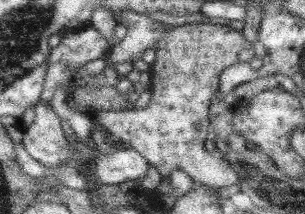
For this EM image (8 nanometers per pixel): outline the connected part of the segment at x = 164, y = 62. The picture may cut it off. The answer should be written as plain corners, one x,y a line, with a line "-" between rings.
207,22
184,24
164,30
153,45
155,63
151,71
151,98
146,108
143,110
93,111
90,113
92,122
104,133
117,137
117,141
121,141
123,145
127,145
142,155
143,159
157,169
157,173
161,175
160,181
178,169
185,175
189,175
194,183
203,184
208,188
237,185
237,173
221,157
207,152
203,147
203,141
210,137
208,111
210,100
218,91
219,74
225,67
238,61
239,51
248,45
245,40
239,31
231,30
226,26
210,25

